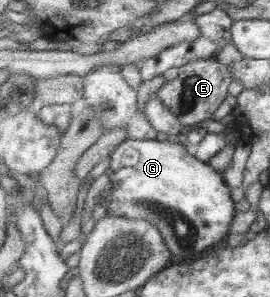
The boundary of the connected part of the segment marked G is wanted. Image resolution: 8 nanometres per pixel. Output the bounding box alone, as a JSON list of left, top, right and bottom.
[100,140,234,261]

